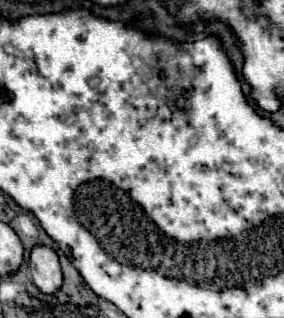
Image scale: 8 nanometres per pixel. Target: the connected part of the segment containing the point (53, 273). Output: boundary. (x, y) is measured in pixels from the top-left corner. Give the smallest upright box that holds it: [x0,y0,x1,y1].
[28,246,62,294]

